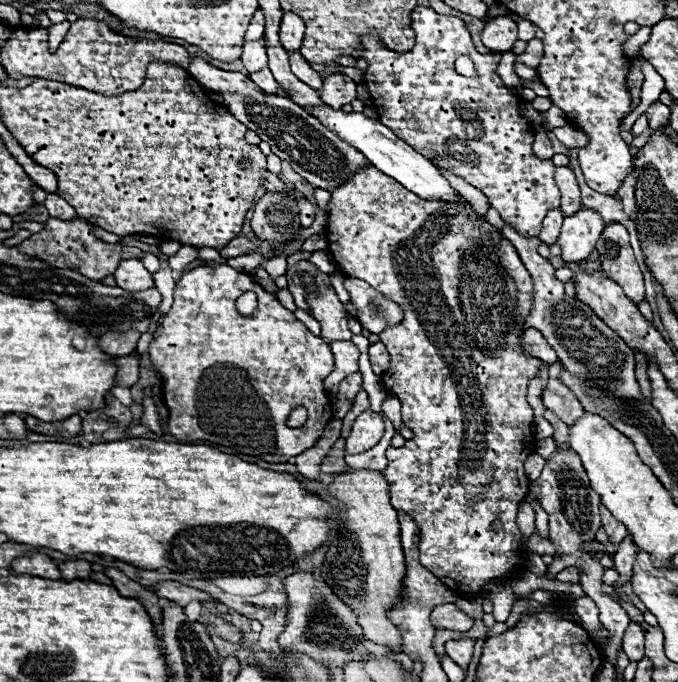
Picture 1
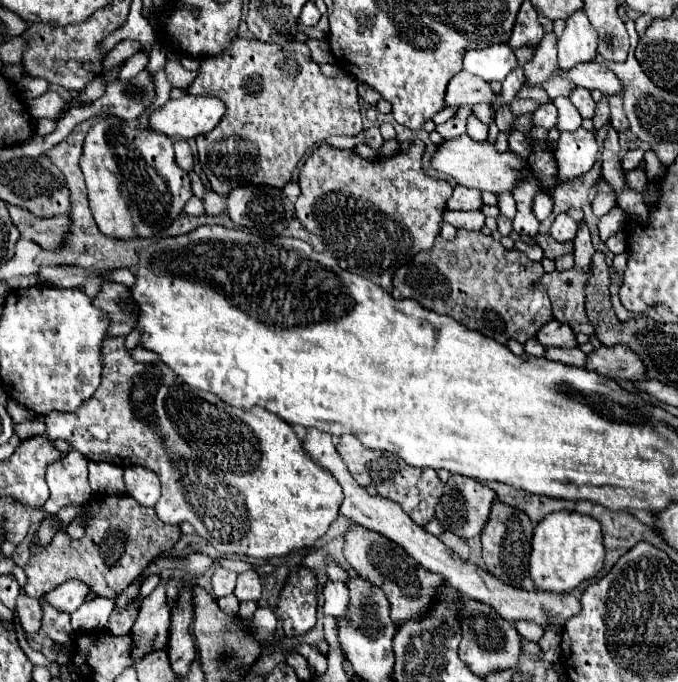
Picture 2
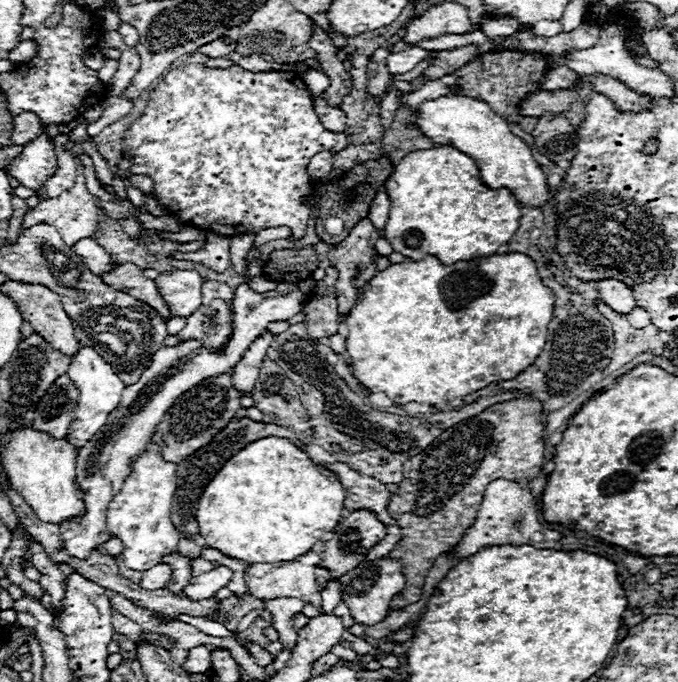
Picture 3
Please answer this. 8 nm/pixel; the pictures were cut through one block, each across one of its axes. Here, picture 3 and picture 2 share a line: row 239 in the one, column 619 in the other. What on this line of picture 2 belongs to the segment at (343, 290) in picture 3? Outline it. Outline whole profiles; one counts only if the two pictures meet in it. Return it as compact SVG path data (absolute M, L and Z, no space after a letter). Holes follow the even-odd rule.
M612 346L612 348L598 348L586 358L586 370L596 370L608 378L622 378L622 380L638 380L644 378L644 364L642 360L626 346Z

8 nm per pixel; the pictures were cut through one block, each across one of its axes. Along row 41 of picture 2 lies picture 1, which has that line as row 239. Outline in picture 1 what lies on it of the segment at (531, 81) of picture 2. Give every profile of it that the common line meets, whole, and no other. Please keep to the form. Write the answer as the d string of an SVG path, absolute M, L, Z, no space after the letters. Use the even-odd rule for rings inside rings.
M550 210L546 212L546 218L542 222L542 232L540 232L540 240L544 240L544 244L554 244L558 240L560 228L562 228L562 218L564 214L560 210Z

